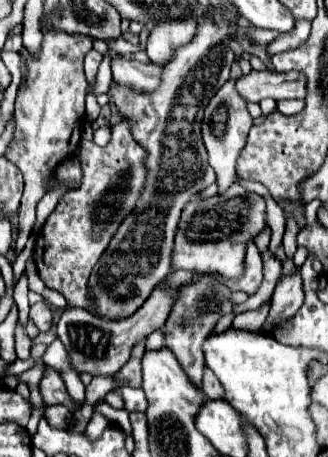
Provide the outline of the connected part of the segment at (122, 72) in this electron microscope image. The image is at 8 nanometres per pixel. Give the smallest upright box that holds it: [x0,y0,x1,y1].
[112,52,162,94]

